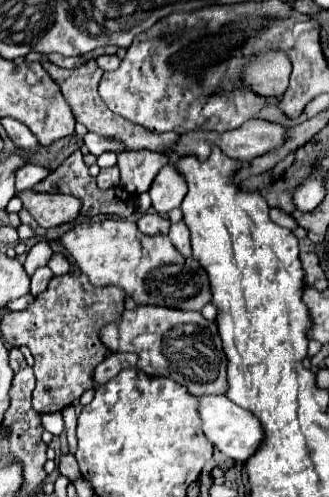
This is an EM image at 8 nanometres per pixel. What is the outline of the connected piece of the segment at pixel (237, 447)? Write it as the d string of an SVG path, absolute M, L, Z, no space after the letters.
M202 395L202 397L198 397L198 415L202 421L204 435L216 445L216 449L220 453L224 453L230 459L244 461L262 443L262 427L258 423L258 419L250 411L232 403L226 395Z

